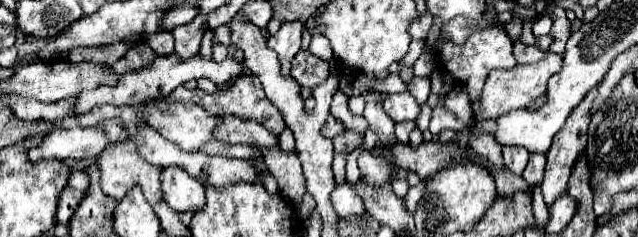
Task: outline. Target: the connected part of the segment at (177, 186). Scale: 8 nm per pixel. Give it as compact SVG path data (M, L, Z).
M166 167L166 173L162 173L162 191L166 203L180 213L198 211L206 205L204 185L178 167Z

